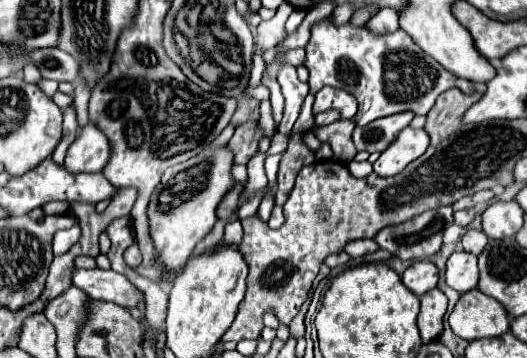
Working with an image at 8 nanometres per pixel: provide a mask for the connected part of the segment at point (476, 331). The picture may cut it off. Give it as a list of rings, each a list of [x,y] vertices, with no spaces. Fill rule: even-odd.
[[[478,289],[460,295],[448,323],[452,331],[466,341],[498,337],[510,329],[506,309],[494,297],[488,297]]]

